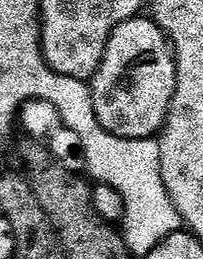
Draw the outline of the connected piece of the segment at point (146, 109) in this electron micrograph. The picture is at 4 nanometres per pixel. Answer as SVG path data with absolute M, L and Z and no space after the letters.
M147 16L131 17L119 25L110 35L106 55L100 69L90 82L94 115L107 133L126 139L155 138L163 130L168 113L172 110L172 100L176 94L176 54L167 33Z

